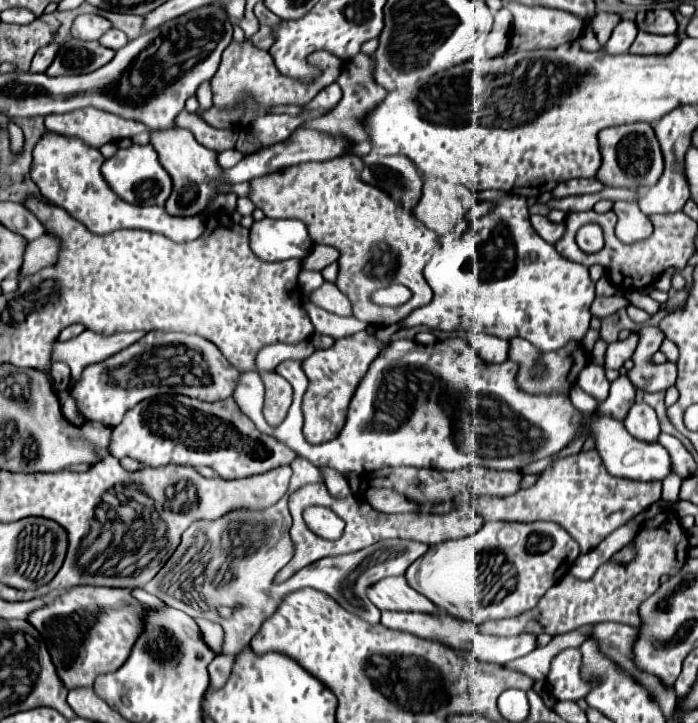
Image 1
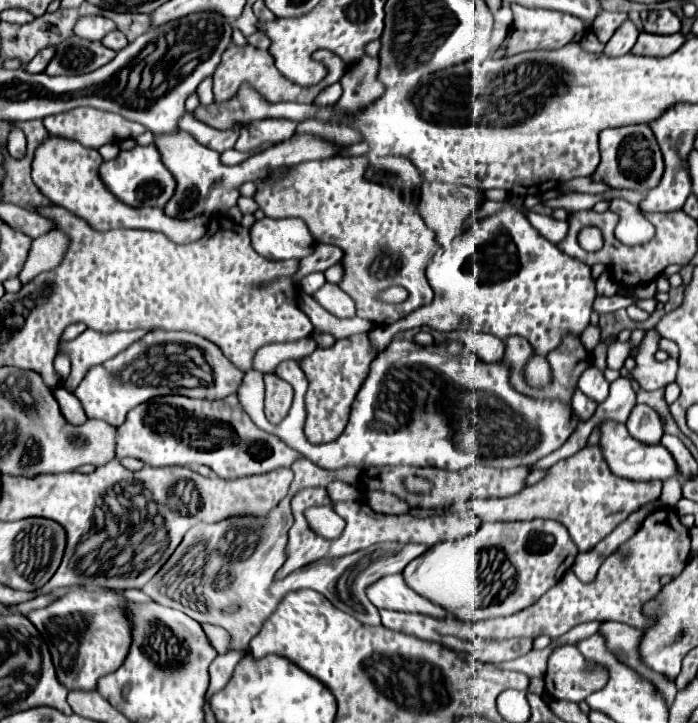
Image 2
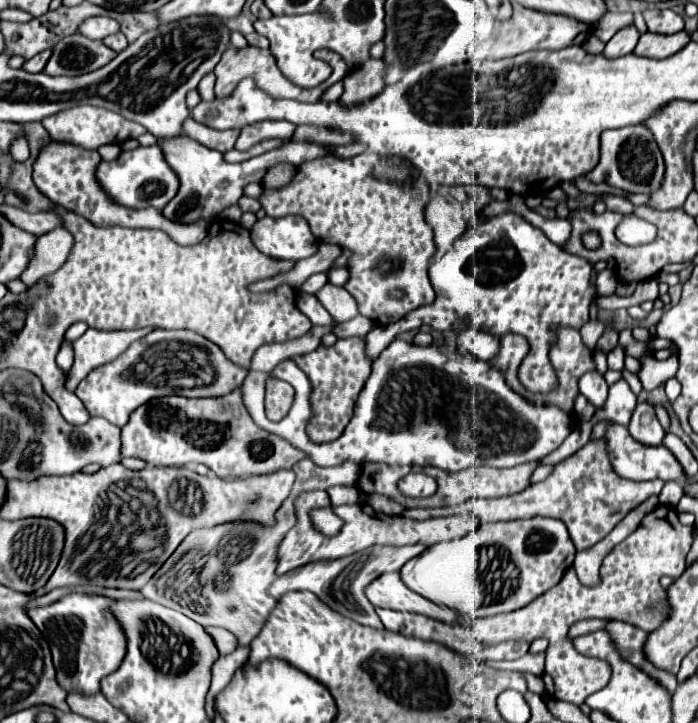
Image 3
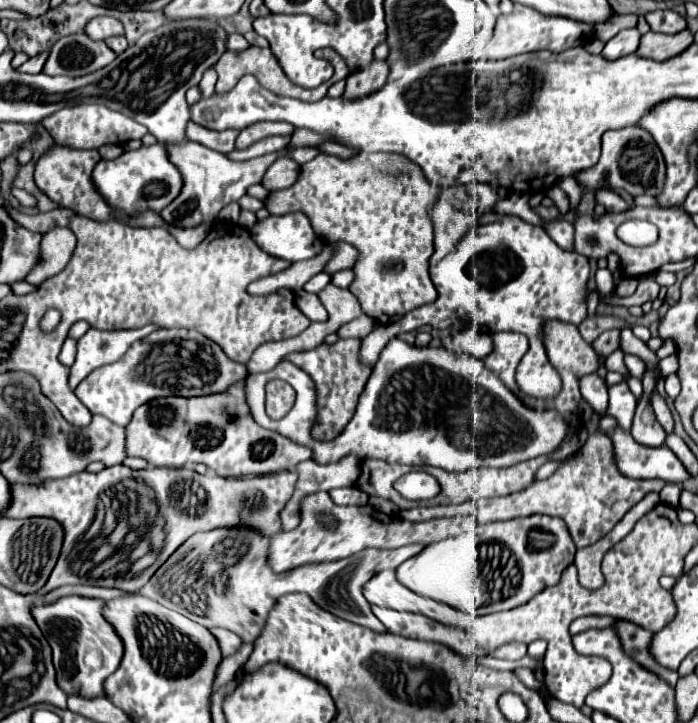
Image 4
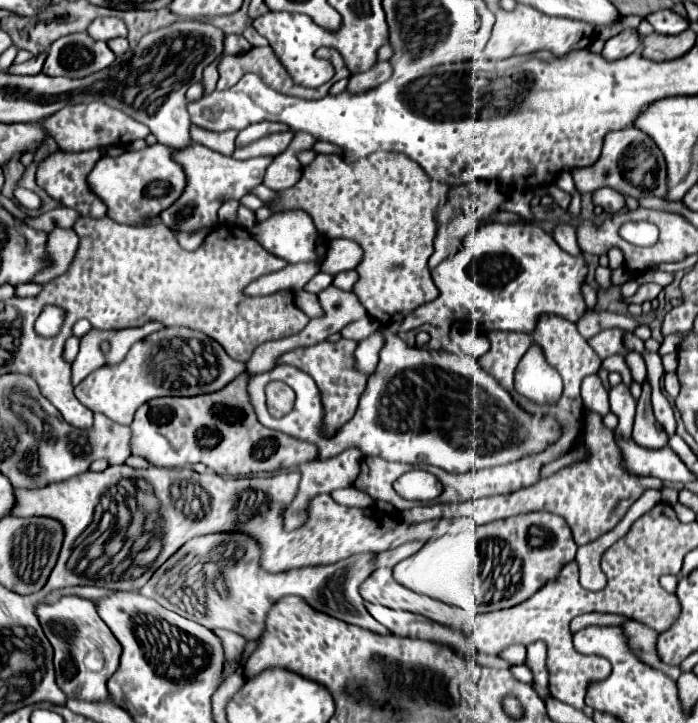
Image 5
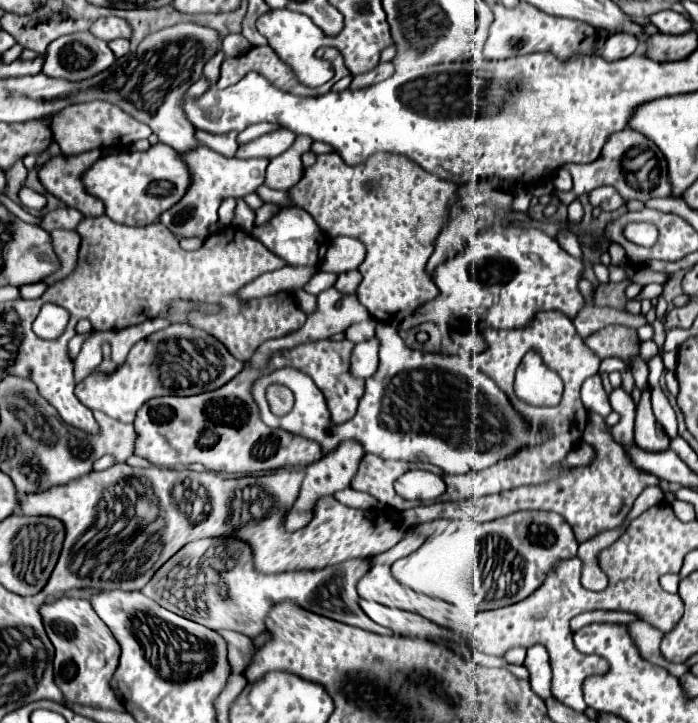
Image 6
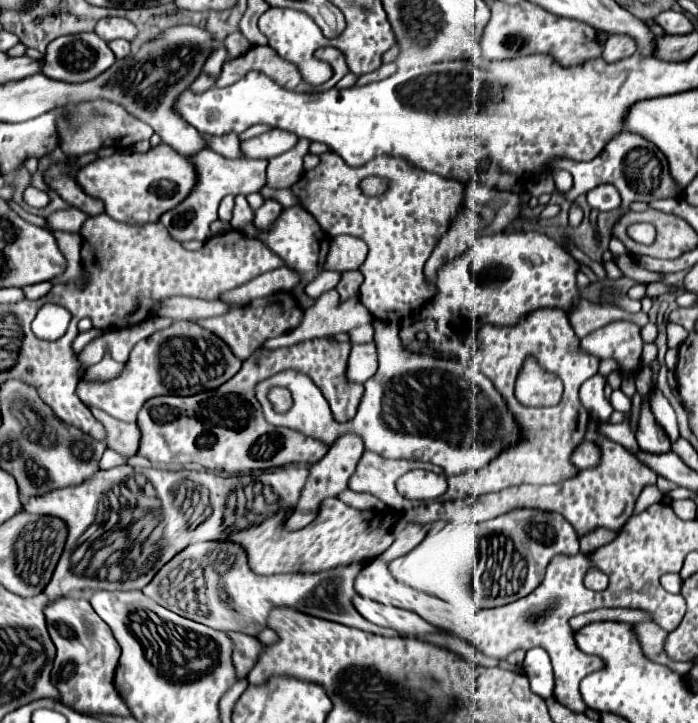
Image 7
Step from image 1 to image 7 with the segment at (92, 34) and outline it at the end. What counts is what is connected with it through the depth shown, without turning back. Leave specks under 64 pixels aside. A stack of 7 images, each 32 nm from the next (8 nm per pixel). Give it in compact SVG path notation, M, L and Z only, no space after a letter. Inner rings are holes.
M104 18L96 24L94 34L98 34L102 40L110 42L116 38L124 38L124 40L134 40L136 36L136 28L130 20L126 18Z

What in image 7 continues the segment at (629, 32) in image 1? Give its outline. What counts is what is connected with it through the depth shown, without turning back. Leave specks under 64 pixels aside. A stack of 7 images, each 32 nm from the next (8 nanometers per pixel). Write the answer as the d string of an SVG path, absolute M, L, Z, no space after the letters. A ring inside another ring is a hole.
M610 36L604 44L602 58L606 62L618 62L622 58L628 58L636 52L636 42L630 40L630 36Z

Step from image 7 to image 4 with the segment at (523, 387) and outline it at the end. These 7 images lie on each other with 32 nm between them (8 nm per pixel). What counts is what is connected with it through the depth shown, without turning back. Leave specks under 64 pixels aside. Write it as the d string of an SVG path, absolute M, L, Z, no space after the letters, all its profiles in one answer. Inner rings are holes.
M504 216L492 224L474 226L474 230L470 230L460 240L460 244L456 246L454 252L450 252L438 264L430 266L430 278L438 292L438 298L432 304L412 310L396 324L374 328L362 340L362 350L360 350L362 362L368 366L374 366L380 352L384 350L388 340L392 340L392 336L398 336L400 332L410 332L424 324L430 324L432 328L438 328L438 330L442 330L442 328L454 328L454 330L480 328L482 332L490 332L490 334L520 332L520 334L528 336L528 340L530 340L530 350L526 352L522 364L516 370L516 382L518 382L520 390L530 396L538 396L538 398L556 396L560 392L560 376L548 362L542 328L548 320L560 320L560 322L568 322L574 326L578 326L582 320L586 320L586 316L588 316L586 302L588 302L588 292L590 292L586 286L588 276L590 276L588 258L584 258L576 252L562 250L556 242L552 242L552 238L540 226L526 224L518 216Z

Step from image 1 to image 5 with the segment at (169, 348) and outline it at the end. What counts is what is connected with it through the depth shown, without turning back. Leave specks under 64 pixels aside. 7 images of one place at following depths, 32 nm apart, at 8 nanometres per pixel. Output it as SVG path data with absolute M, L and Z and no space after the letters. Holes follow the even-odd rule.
M162 328L146 336L146 340L136 342L122 362L102 366L86 376L74 388L74 394L92 412L100 412L118 424L130 424L134 412L152 398L216 392L236 380L236 376L244 374L244 370L246 364L232 360L224 348L206 334L188 328Z

